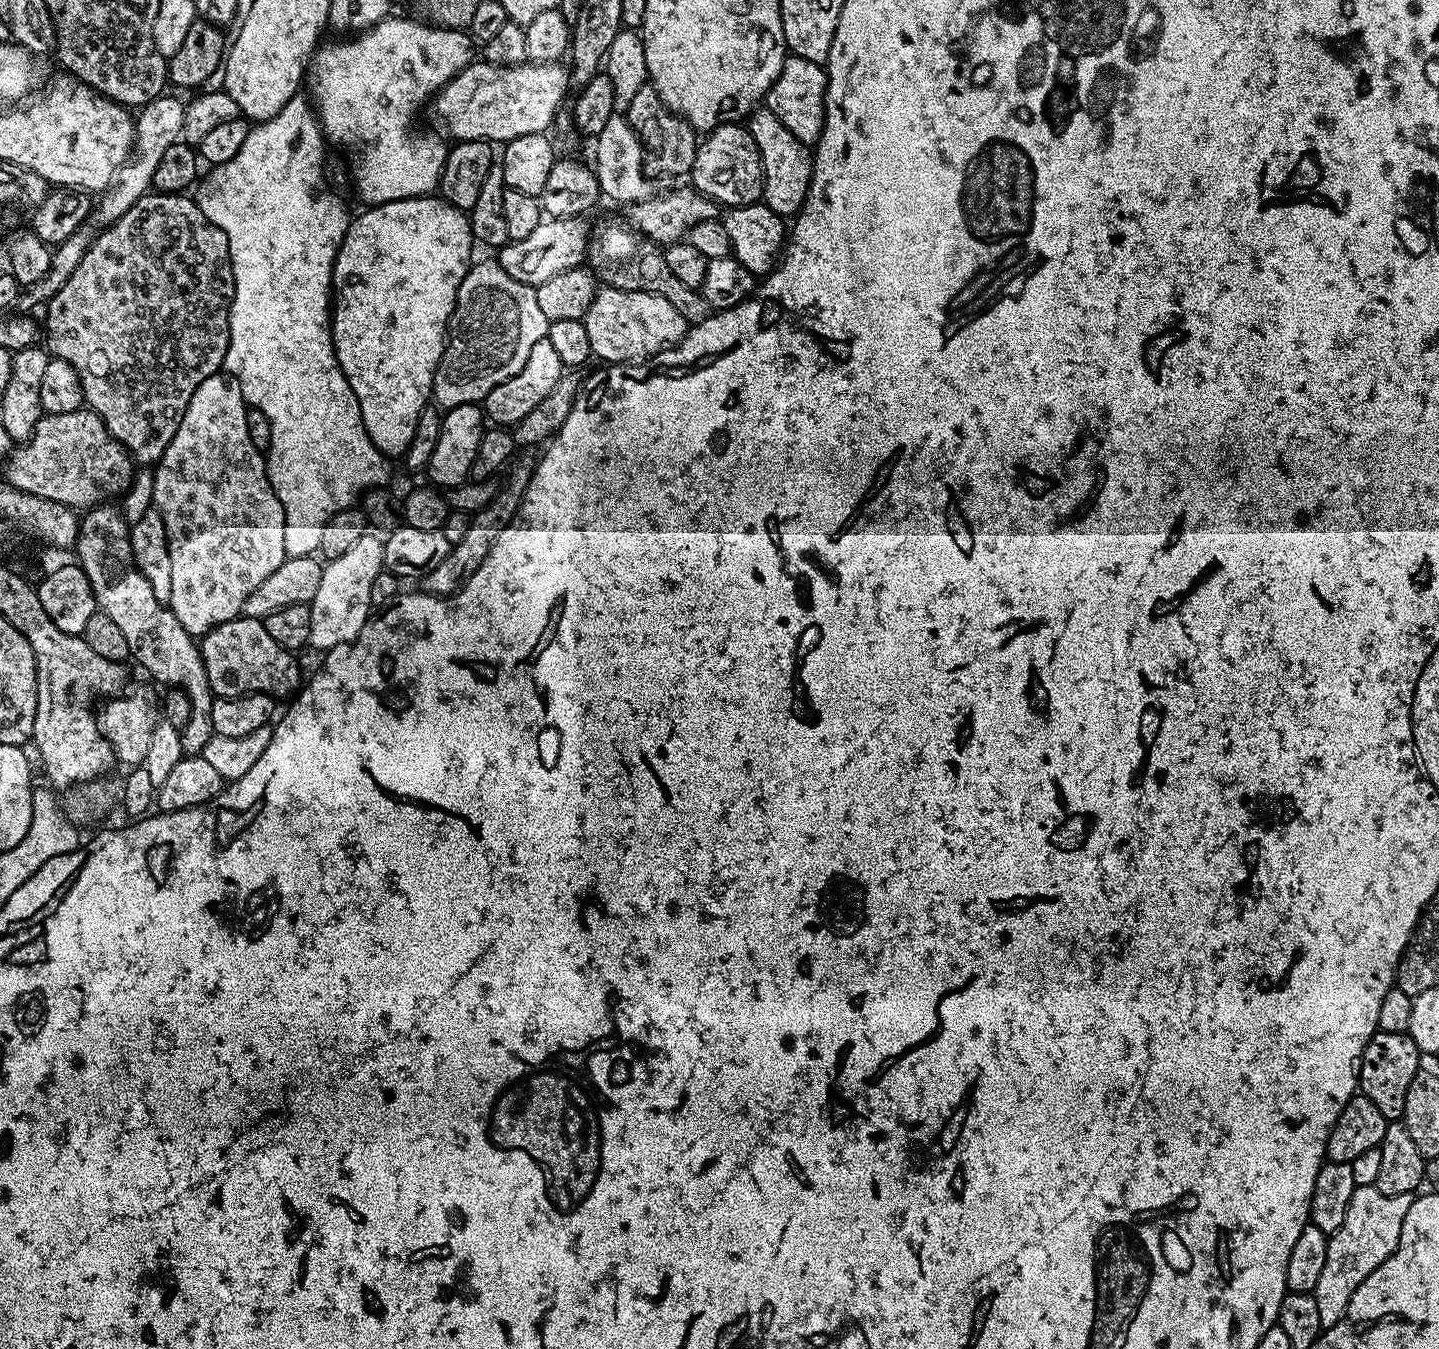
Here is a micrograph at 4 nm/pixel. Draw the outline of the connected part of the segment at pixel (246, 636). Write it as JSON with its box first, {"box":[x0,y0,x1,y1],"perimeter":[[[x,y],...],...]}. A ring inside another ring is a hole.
{"box":[198,615,302,698],"perimeter":[[[238,615],[230,622],[222,622],[214,625],[210,631],[199,637],[198,647],[200,657],[206,666],[206,678],[208,686],[212,689],[213,697],[234,698],[235,696],[245,696],[251,692],[261,692],[267,696],[283,698],[291,697],[300,691],[302,679],[300,680],[300,664],[295,660],[293,653],[289,649],[278,646],[274,638],[270,638],[263,620],[255,620],[253,616]]]}

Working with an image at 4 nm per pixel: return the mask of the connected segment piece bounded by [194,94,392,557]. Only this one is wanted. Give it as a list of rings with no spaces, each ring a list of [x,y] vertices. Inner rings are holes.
[[[298,94],[274,114],[274,118],[253,123],[246,134],[246,142],[234,158],[225,164],[217,164],[211,169],[208,177],[201,179],[198,184],[200,193],[195,193],[196,205],[206,214],[214,226],[218,226],[226,234],[230,246],[230,262],[234,270],[234,298],[230,310],[230,342],[226,350],[223,371],[232,376],[238,382],[238,386],[244,395],[244,403],[248,408],[257,408],[266,414],[272,431],[272,441],[266,450],[266,463],[268,465],[268,477],[272,483],[272,489],[278,494],[278,502],[282,502],[284,511],[284,525],[286,525],[286,557],[310,556],[319,553],[322,542],[322,526],[334,518],[342,510],[353,507],[358,497],[370,488],[383,488],[389,483],[392,476],[392,468],[389,457],[374,446],[370,434],[364,425],[364,415],[360,409],[358,398],[354,390],[350,390],[350,382],[346,382],[346,374],[342,374],[342,366],[338,366],[338,358],[334,354],[334,342],[332,341],[332,271],[338,250],[346,238],[346,230],[350,223],[348,208],[340,201],[336,192],[328,189],[328,180],[324,177],[324,148],[326,149],[326,137],[323,128],[320,127],[319,115],[314,111],[309,97]]]

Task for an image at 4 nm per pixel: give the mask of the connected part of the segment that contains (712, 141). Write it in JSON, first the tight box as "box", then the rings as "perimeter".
{"box":[690,123,764,209],"perimeter":[[[743,123],[720,124],[697,143],[690,184],[703,196],[729,209],[761,203],[764,195],[762,158],[754,138]]]}

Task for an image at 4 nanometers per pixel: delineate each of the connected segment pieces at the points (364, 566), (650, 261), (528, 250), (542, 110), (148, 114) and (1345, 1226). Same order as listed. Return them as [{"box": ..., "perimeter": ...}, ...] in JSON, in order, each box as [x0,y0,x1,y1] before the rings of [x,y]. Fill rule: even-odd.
[{"box":[310,534,384,654],"perimeter":[[[366,534],[341,554],[339,558],[327,561],[322,570],[322,583],[318,594],[314,594],[310,605],[311,647],[321,648],[327,654],[339,644],[351,644],[364,629],[364,623],[373,615],[374,607],[370,600],[370,590],[374,578],[384,571],[384,542],[379,535]]]},{"box":[592,238,712,326],"perimeter":[[[644,238],[637,243],[634,258],[630,260],[612,263],[610,258],[606,258],[599,252],[593,256],[595,258],[592,266],[601,283],[627,292],[656,293],[673,303],[675,310],[682,318],[686,318],[690,326],[704,322],[712,313],[709,302],[697,289],[685,286],[680,279],[673,275],[666,264],[664,250],[649,239]]]},{"box":[496,216,588,287],"perimeter":[[[582,216],[543,219],[534,228],[533,233],[528,234],[526,238],[509,241],[500,248],[496,259],[510,278],[515,278],[518,282],[524,282],[532,287],[538,287],[556,274],[581,267],[585,263],[584,258],[588,248],[588,222]]]},{"box":[434,62,570,142],"perimeter":[[[473,62],[456,75],[453,80],[440,89],[434,97],[436,116],[448,127],[453,141],[487,140],[489,142],[507,142],[522,138],[522,134],[547,133],[556,111],[564,104],[570,87],[570,72],[563,63],[534,64],[525,62],[518,66],[494,66],[483,62]]]},{"box":[92,94,185,228],"perimeter":[[[165,94],[154,98],[149,104],[139,109],[134,120],[136,125],[135,155],[125,159],[116,179],[99,193],[93,205],[92,218],[100,224],[99,227],[105,228],[113,224],[134,206],[134,202],[138,202],[138,198],[149,195],[154,170],[158,167],[162,154],[166,154],[166,150],[170,150],[170,146],[174,146],[184,135],[185,107],[185,101],[182,102],[171,94]],[[137,154],[140,156],[136,156]]]},{"box":[1314,1184,1413,1329],"perimeter":[[[1375,1184],[1356,1187],[1350,1198],[1350,1210],[1346,1210],[1346,1218],[1342,1218],[1342,1226],[1328,1236],[1326,1266],[1318,1277],[1314,1293],[1318,1302],[1318,1315],[1322,1318],[1322,1329],[1333,1328],[1344,1317],[1354,1290],[1358,1290],[1360,1283],[1382,1262],[1386,1262],[1386,1258],[1390,1258],[1398,1246],[1402,1222],[1413,1199],[1411,1192],[1393,1196],[1382,1194]]]}]

